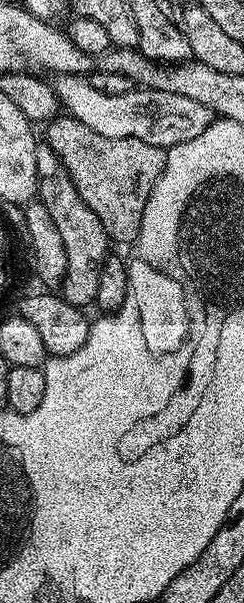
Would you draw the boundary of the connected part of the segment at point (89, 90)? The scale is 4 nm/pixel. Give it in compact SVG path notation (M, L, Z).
M55 74L52 79L54 96L58 98L61 110L71 115L80 125L88 125L92 133L100 133L100 137L136 137L136 141L148 141L148 145L172 148L184 141L192 141L192 137L200 137L208 125L215 121L215 113L208 105L200 105L200 101L192 101L192 97L180 97L180 93L164 93L154 91L151 87L135 89L128 93L104 93L94 88L85 75Z

